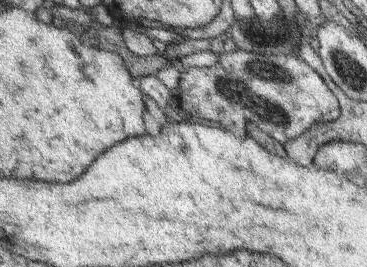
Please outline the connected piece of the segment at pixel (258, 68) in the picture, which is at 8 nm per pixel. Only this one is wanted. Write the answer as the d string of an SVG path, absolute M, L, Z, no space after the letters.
M241 49L222 53L219 61L210 68L183 70L180 85L173 92L171 107L180 114L179 119L183 121L194 122L194 118L196 120L204 118L204 120L210 120L211 124L226 128L228 132L234 132L234 136L247 136L246 127L250 122L281 145L288 140L305 135L306 130L313 127L315 123L330 123L338 119L339 112L337 100L332 92L300 57L252 54Z

